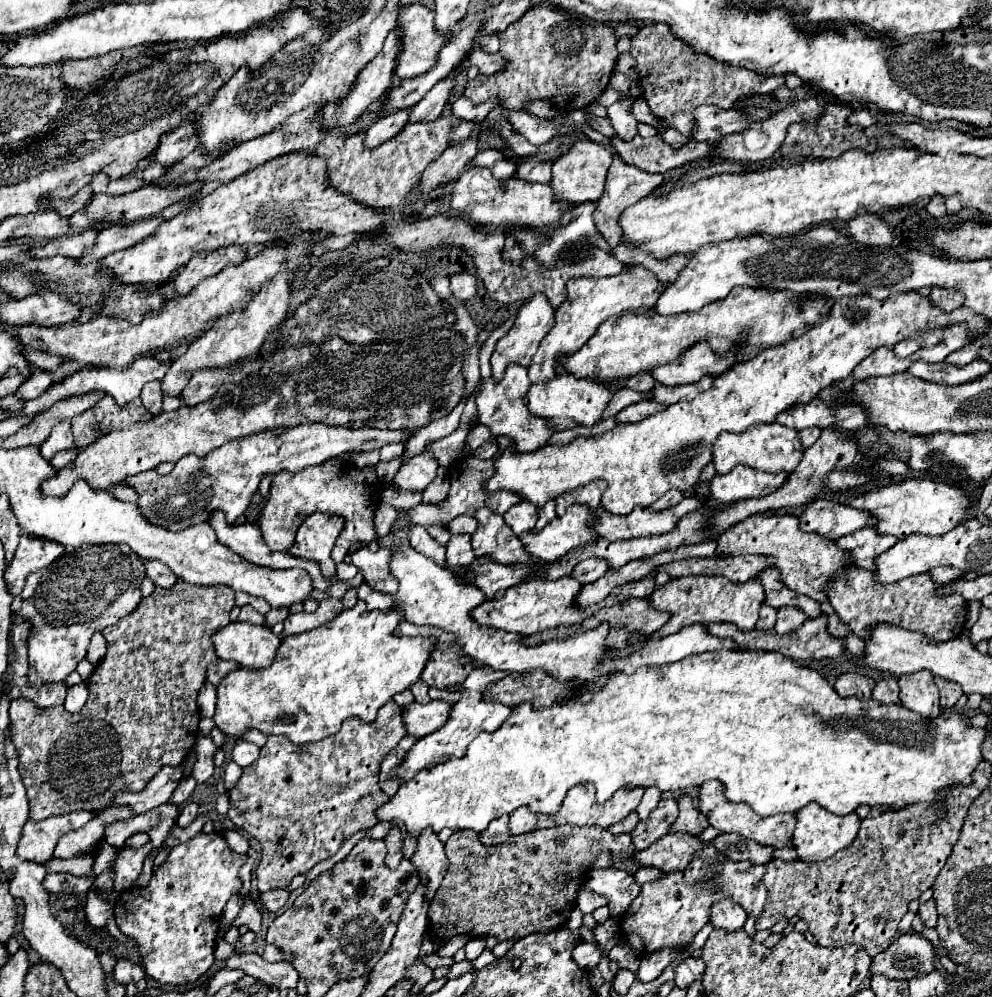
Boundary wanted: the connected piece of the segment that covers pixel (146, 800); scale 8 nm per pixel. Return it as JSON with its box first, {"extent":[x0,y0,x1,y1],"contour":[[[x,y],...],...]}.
{"extent":[110,765,182,813],"contour":[[[182,765],[180,767],[162,767],[150,781],[144,791],[118,791],[112,797],[110,807],[128,807],[132,813],[146,813],[162,803],[168,803],[172,791],[178,787],[182,779]]]}

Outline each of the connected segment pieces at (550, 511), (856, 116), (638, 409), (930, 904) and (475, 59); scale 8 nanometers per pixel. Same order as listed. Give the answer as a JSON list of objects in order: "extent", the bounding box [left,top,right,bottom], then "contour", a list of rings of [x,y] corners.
[{"extent":[536,499,556,529],"contour":[[[548,499],[548,503],[544,503],[544,507],[538,507],[536,529],[544,529],[554,517],[556,517],[556,503],[552,499]]]},{"extent":[848,107,878,127],"contour":[[[868,107],[862,109],[862,111],[856,111],[852,113],[852,117],[848,119],[852,125],[860,125],[860,127],[870,127],[874,123],[878,123],[878,117],[874,115],[874,111],[870,111]]]},{"extent":[616,401,666,423],"contour":[[[638,401],[638,403],[632,403],[632,405],[624,407],[616,415],[616,423],[638,423],[644,417],[654,415],[654,413],[658,413],[662,409],[666,409],[666,405],[660,405],[660,403],[654,403],[654,401]]]},{"extent":[918,899,938,927],"contour":[[[930,899],[930,901],[926,901],[926,903],[920,903],[918,915],[922,917],[922,921],[924,921],[924,925],[926,925],[926,927],[936,927],[936,921],[938,921],[936,901],[934,901],[934,899]]]},{"extent":[470,49,508,75],"contour":[[[474,49],[470,55],[470,65],[476,65],[482,75],[494,75],[502,71],[508,65],[508,61],[502,55],[490,55],[490,53]]]}]

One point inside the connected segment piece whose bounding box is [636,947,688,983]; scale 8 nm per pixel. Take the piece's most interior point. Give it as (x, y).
(651, 966)

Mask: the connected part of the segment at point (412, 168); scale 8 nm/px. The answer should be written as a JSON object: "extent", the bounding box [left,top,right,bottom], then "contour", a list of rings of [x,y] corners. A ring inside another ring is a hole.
{"extent":[316,117,454,209],"contour":[[[450,117],[408,123],[394,139],[374,149],[364,147],[364,131],[346,129],[342,133],[330,133],[326,141],[316,149],[316,155],[328,161],[330,183],[334,189],[370,207],[390,209],[406,201],[416,201],[416,197],[412,195],[412,189],[420,185],[422,173],[426,171],[426,167],[432,161],[436,161],[448,147],[452,127],[454,123]]]}

